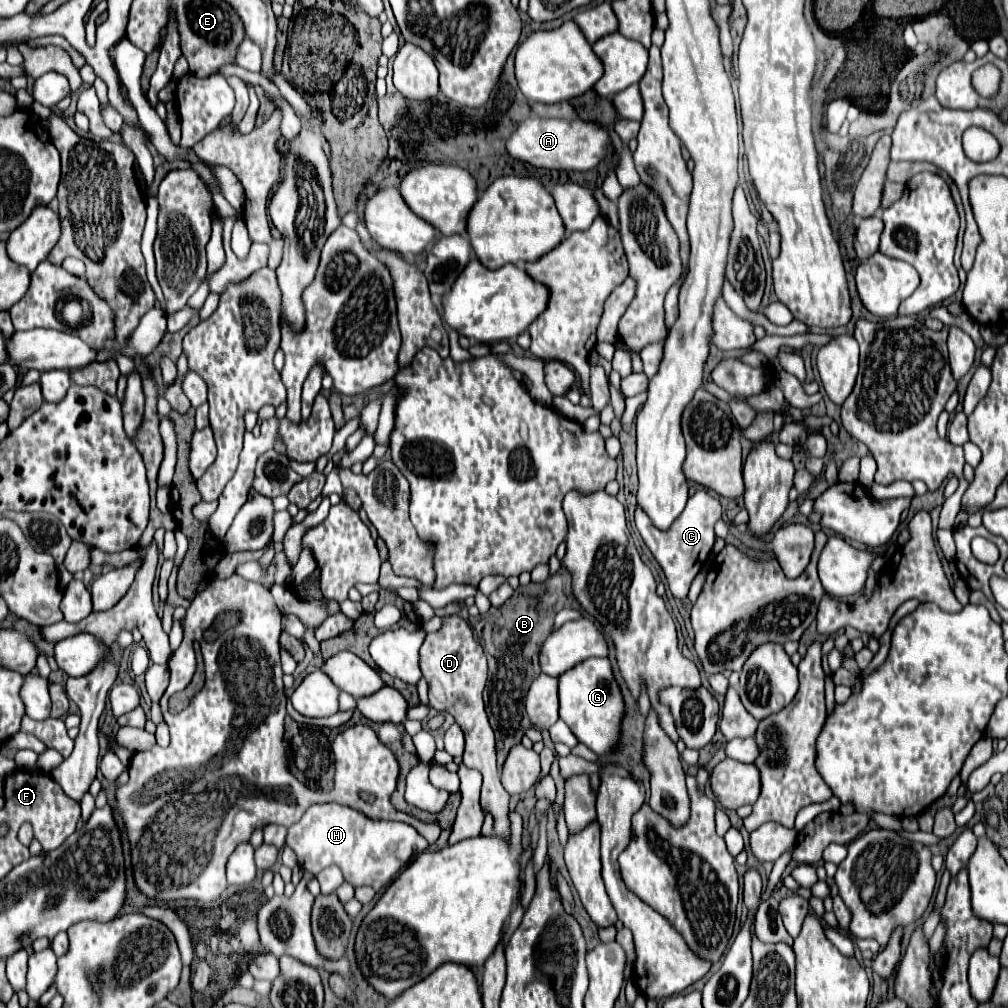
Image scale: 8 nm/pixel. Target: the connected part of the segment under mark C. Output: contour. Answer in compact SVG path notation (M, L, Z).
M698 490L688 500L686 510L682 512L682 516L666 532L652 526L650 518L640 508L636 510L636 528L642 534L642 540L646 542L646 546L654 554L654 558L658 560L658 564L662 566L674 598L684 600L688 596L692 580L702 570L702 562L708 558L708 554L710 554L712 546L714 546L714 540L716 540L714 524L720 520L720 514L722 514L722 508L720 508L718 498L712 496L706 490Z

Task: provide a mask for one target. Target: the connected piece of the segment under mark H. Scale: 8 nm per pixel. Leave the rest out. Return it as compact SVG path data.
M314 804L288 828L286 846L296 852L300 868L310 874L336 864L352 886L372 886L376 892L382 892L410 864L410 858L428 848L428 842L404 822L370 820L342 804Z

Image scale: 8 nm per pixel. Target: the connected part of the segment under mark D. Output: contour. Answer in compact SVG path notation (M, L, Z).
M444 616L444 624L438 632L428 634L422 648L420 648L420 668L428 682L428 698L430 708L436 712L452 714L454 720L462 726L462 732L466 736L466 750L464 750L464 764L470 768L476 768L482 772L482 792L480 792L480 806L486 814L492 814L494 826L492 834L500 838L510 838L510 794L504 790L500 782L500 774L496 768L496 744L494 744L494 732L488 722L484 702L482 702L482 690L486 684L486 656L482 646L474 640L472 628L466 620L460 616Z

